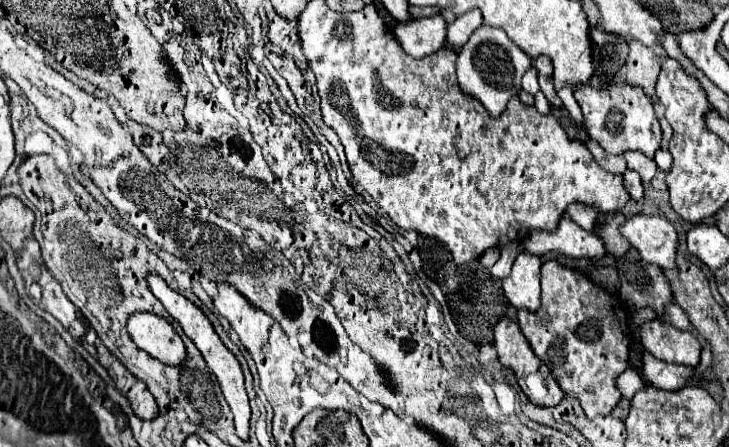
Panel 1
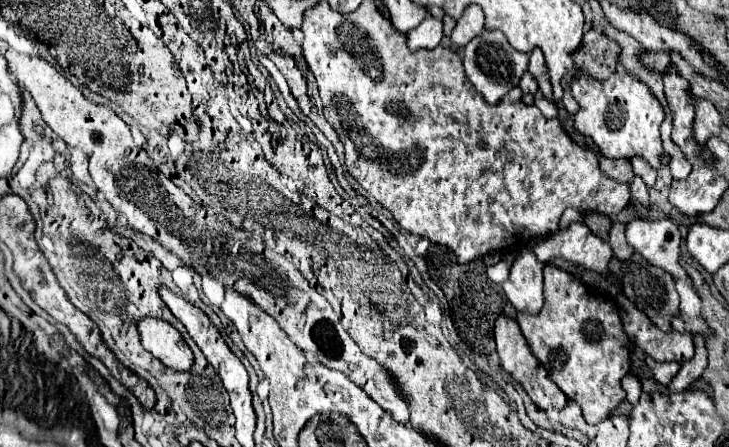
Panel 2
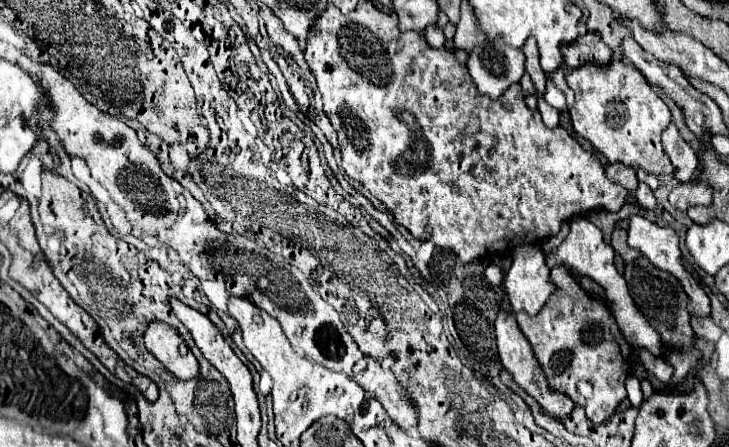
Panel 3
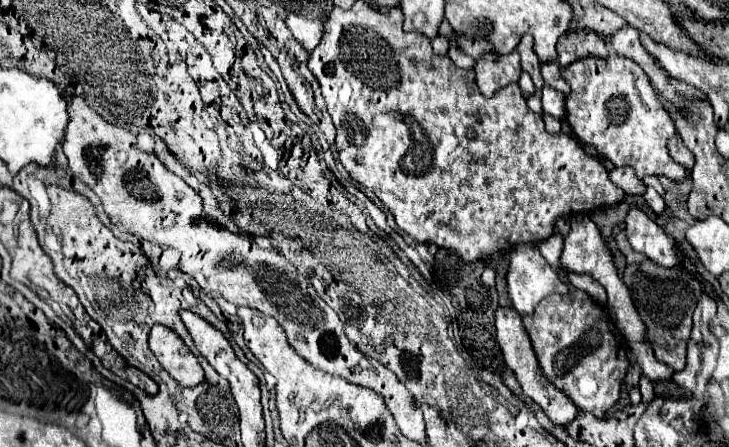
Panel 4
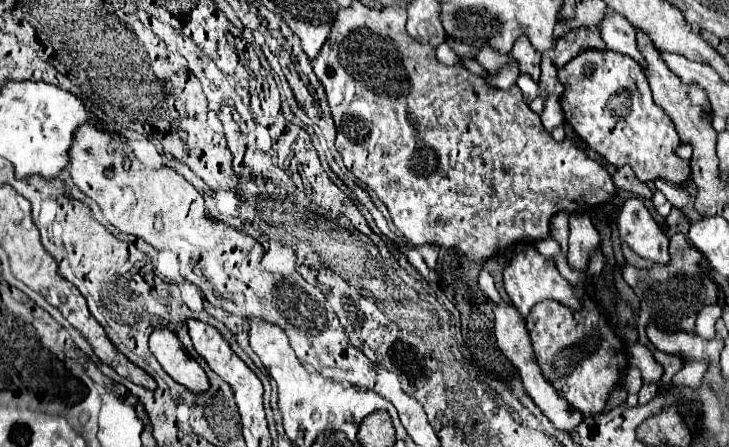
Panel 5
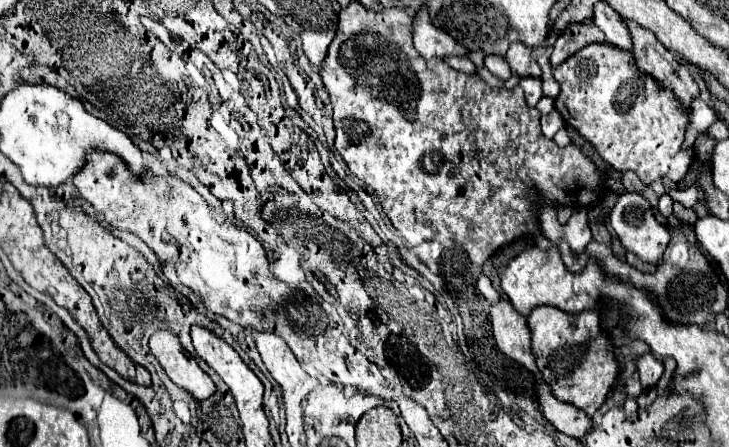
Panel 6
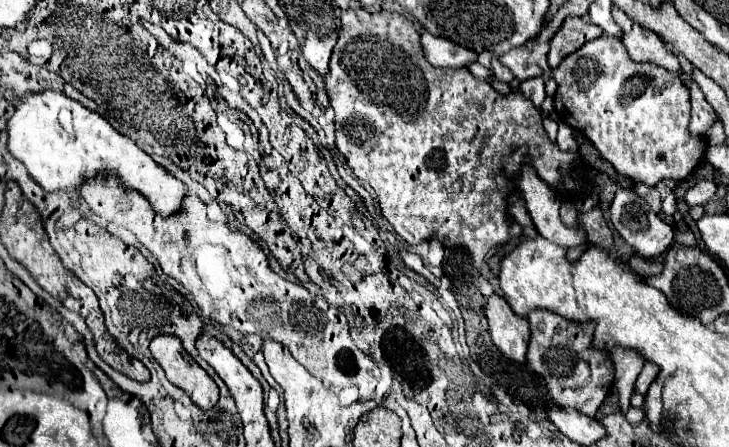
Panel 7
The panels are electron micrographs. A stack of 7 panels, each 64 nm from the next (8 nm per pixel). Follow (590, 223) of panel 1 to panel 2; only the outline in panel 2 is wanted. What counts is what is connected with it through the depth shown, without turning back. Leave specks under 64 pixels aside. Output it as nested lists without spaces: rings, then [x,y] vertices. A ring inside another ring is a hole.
[[[566,210],[564,214],[562,214],[561,220],[560,220],[560,230],[566,230],[568,226],[574,221],[577,222],[584,222],[584,215],[581,212],[578,212],[578,210]]]

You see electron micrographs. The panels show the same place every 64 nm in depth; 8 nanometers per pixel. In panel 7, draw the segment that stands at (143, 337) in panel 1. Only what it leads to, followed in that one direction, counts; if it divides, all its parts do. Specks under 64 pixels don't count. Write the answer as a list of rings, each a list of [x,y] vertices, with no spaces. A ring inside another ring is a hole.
[[[170,334],[156,336],[150,342],[150,352],[166,372],[166,378],[174,386],[182,388],[200,410],[208,412],[216,406],[220,398],[220,390],[216,382],[182,348],[182,342],[176,336]]]

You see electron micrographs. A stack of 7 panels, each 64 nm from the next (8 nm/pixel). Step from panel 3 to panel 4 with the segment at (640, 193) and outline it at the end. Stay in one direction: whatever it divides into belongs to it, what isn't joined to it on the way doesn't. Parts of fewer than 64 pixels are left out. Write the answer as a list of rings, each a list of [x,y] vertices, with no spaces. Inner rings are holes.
[[[648,188],[648,190],[646,190],[644,200],[650,204],[650,208],[652,208],[656,214],[664,214],[664,212],[666,212],[666,202],[664,202],[664,198],[662,198],[654,188]]]

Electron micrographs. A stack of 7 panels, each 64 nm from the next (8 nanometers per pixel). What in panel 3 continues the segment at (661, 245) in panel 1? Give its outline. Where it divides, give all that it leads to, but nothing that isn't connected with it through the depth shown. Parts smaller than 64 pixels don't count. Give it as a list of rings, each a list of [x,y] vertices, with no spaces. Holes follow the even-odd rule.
[[[634,214],[634,216],[630,216],[630,228],[628,228],[628,244],[632,246],[632,248],[636,248],[636,250],[640,250],[652,264],[656,264],[660,270],[666,270],[666,272],[670,272],[670,274],[674,274],[680,282],[682,282],[682,286],[684,286],[684,290],[686,290],[686,294],[692,298],[692,302],[698,306],[696,308],[696,314],[694,316],[698,316],[698,318],[710,318],[710,298],[708,298],[708,294],[698,286],[698,282],[684,270],[684,266],[682,266],[682,262],[680,262],[680,248],[678,248],[678,234],[672,230],[672,228],[662,228],[662,226],[658,226],[658,224],[654,224],[654,222],[650,222],[648,218],[644,218],[644,216],[640,216],[640,214]]]

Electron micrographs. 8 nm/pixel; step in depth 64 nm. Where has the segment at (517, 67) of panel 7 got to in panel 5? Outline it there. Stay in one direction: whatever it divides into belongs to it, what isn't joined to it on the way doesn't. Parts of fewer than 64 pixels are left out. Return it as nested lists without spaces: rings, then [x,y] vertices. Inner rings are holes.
[[[524,36],[514,42],[510,56],[518,64],[522,74],[530,74],[536,82],[540,80],[540,54],[532,48],[532,44]]]

